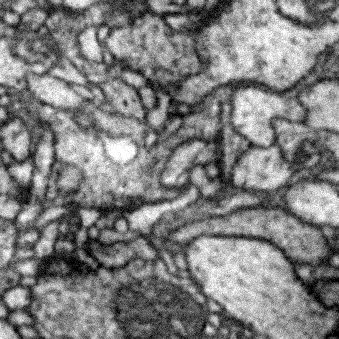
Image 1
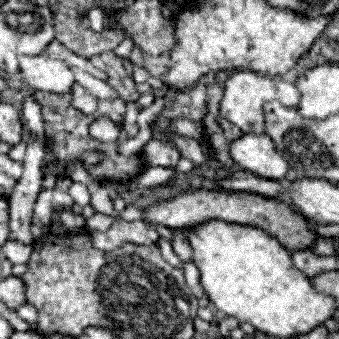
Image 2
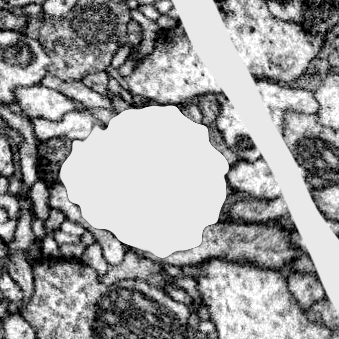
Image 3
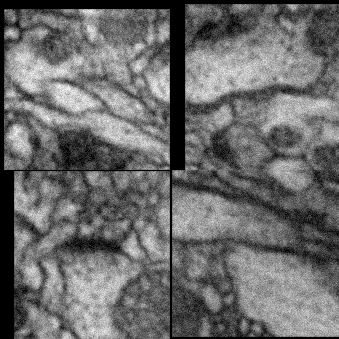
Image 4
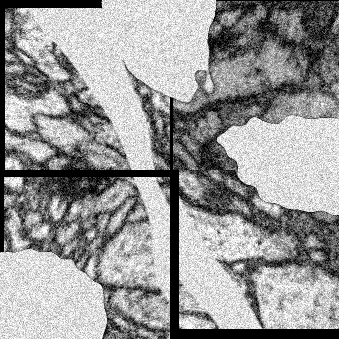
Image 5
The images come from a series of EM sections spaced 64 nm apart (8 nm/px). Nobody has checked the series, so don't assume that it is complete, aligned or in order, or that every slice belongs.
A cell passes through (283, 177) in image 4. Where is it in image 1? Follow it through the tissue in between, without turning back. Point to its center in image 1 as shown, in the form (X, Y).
(259, 168)

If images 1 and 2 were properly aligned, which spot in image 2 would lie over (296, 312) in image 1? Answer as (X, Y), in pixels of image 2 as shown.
(285, 295)

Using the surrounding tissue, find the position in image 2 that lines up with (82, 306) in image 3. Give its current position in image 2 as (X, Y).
(83, 272)

